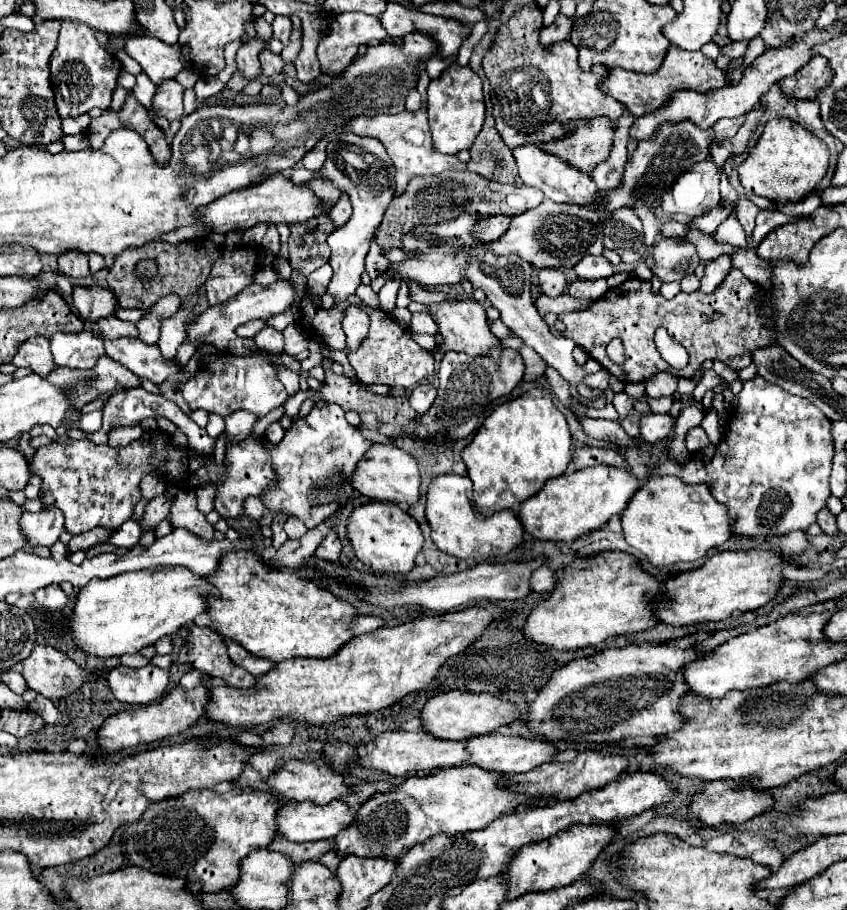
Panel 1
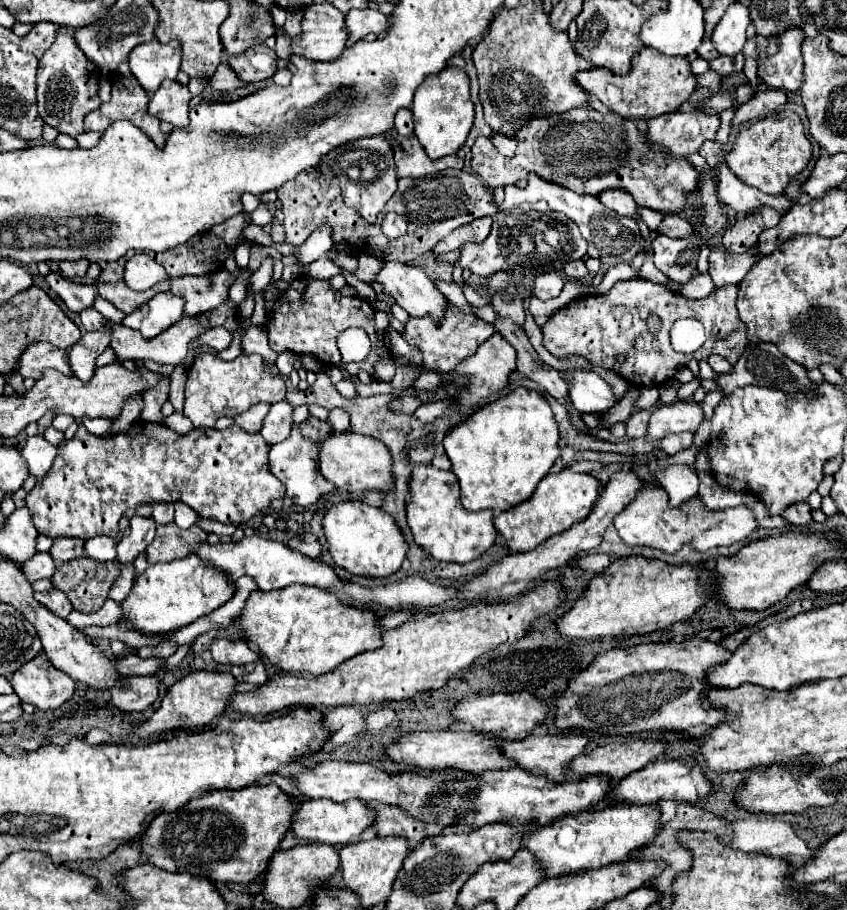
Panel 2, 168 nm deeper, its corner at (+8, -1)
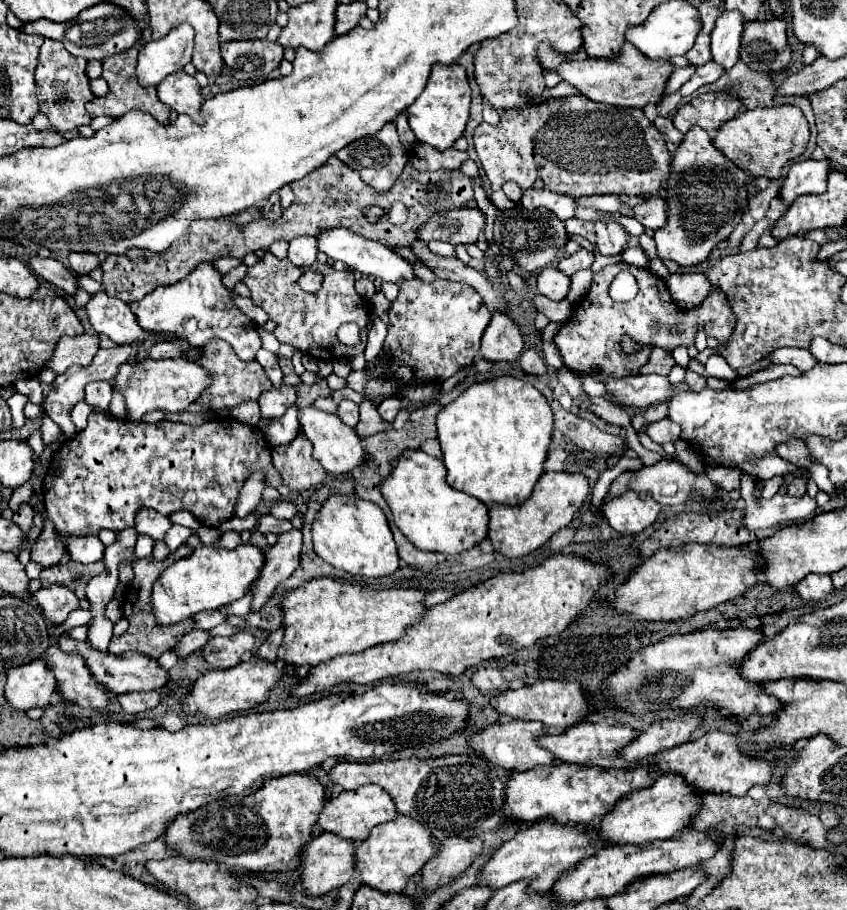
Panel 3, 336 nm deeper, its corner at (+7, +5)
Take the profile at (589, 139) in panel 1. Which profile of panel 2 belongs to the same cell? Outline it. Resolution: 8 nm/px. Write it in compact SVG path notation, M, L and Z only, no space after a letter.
M575 107L567 113L553 113L531 119L519 133L515 157L497 153L489 137L477 137L471 147L471 167L481 181L495 189L515 185L529 173L545 181L565 185L579 195L599 195L607 189L623 189L633 195L637 205L655 209L659 213L683 213L687 197L697 191L699 173L687 161L671 161L659 149L647 145L647 135L637 129L631 119L617 113L599 113L591 107Z

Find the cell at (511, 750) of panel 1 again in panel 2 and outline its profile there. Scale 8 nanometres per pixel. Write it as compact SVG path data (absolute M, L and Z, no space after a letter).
M563 733L563 735L543 735L543 737L527 737L523 741L511 741L503 745L503 753L507 757L515 759L521 769L527 769L535 775L547 775L549 781L565 781L565 777L571 773L569 763L585 753L585 747L589 743L589 737L575 735L575 733Z

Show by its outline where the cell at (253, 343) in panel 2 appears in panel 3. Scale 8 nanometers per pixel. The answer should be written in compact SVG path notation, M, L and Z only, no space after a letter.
M200 263L182 281L168 287L158 287L152 295L146 295L142 301L132 303L130 309L142 329L174 333L178 339L188 341L194 347L202 347L208 339L218 337L228 341L236 355L246 361L254 359L254 355L262 347L258 325L252 325L252 321L234 305L230 291L222 283L220 271L212 263Z

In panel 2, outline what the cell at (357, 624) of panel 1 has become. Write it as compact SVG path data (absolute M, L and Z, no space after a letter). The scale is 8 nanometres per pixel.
M395 611L395 613L387 613L387 615L381 619L381 627L383 627L383 629L399 627L399 625L403 625L405 621L409 621L411 617L413 617L411 611Z

